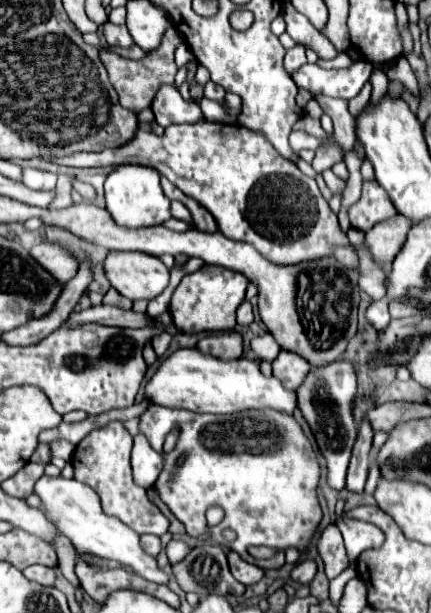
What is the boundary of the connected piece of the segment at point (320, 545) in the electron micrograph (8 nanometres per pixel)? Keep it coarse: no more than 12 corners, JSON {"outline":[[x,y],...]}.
{"outline":[[328,525],[316,549],[328,579],[354,567],[338,527]]}

